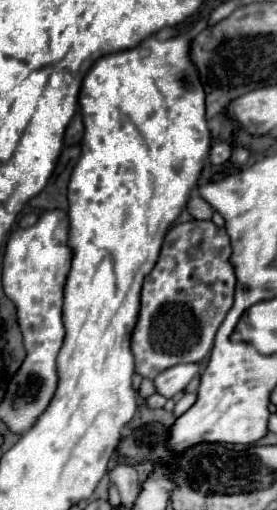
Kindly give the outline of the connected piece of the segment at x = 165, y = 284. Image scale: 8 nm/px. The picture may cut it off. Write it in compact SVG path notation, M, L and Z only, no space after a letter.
M189 221L175 225L167 231L159 261L143 281L141 311L131 335L135 371L141 377L155 379L163 369L175 367L179 363L199 363L209 355L215 333L233 305L235 273L233 265L229 263L229 255L231 255L229 237L225 229L213 225L213 221Z

